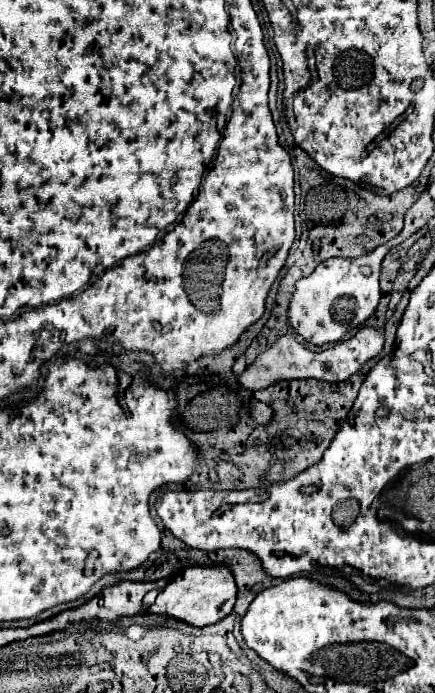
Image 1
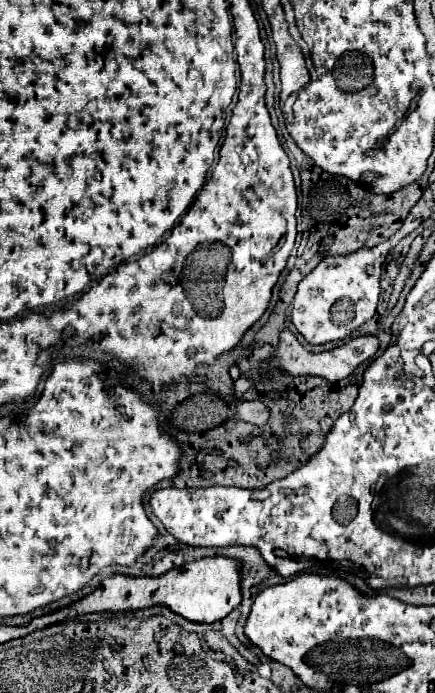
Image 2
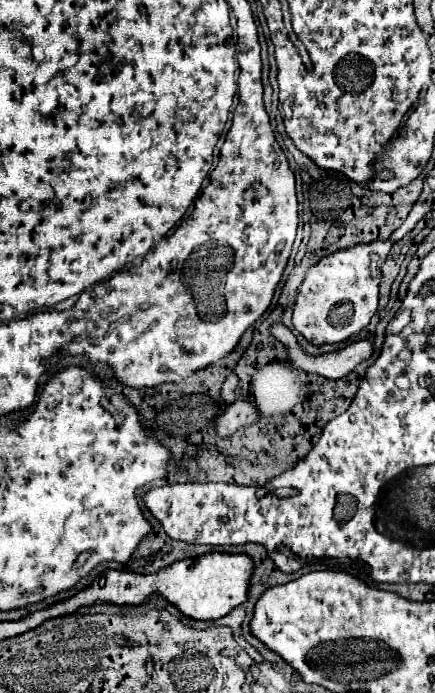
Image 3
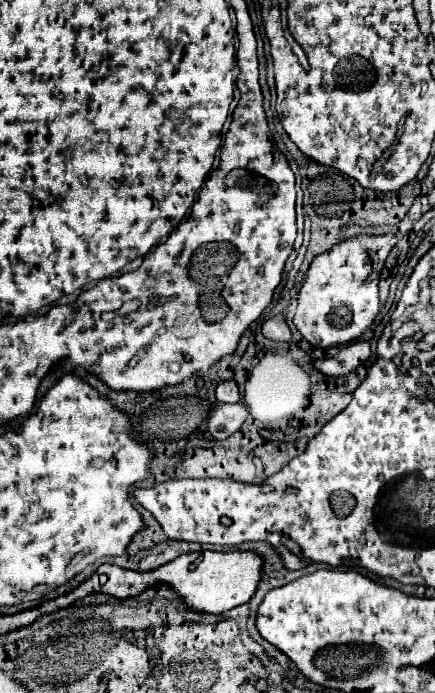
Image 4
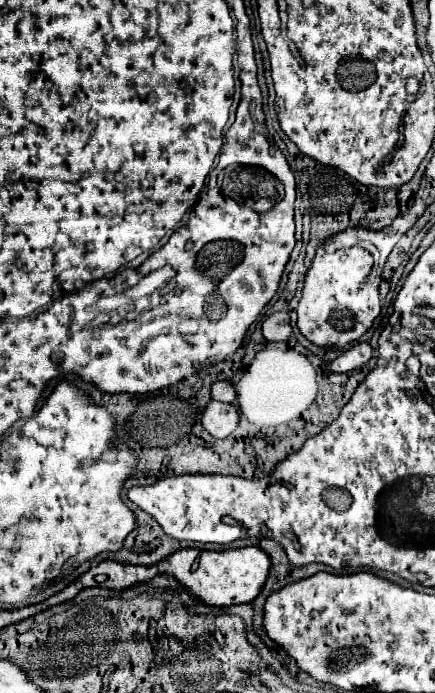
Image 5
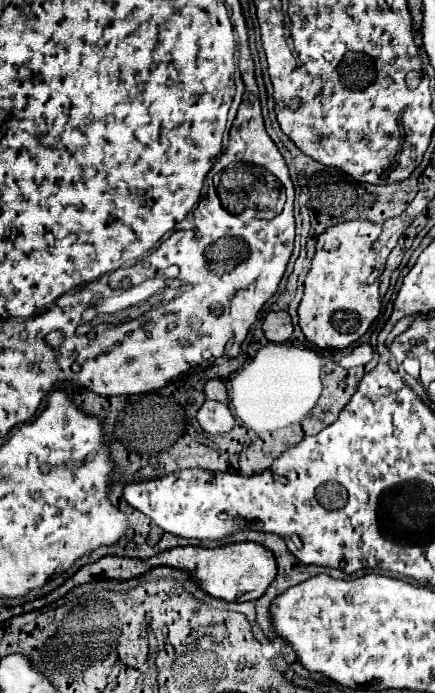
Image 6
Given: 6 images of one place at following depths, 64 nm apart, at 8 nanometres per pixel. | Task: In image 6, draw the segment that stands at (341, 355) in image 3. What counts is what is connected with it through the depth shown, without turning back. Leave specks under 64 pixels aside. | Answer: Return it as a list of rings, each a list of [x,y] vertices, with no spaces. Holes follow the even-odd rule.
[[[270,312],[262,324],[264,336],[274,342],[274,338],[288,338],[290,336],[290,314],[288,312]],[[360,344],[356,346],[350,354],[346,354],[342,360],[340,360],[340,366],[342,368],[354,368],[354,366],[364,366],[372,360],[372,348],[370,344]]]

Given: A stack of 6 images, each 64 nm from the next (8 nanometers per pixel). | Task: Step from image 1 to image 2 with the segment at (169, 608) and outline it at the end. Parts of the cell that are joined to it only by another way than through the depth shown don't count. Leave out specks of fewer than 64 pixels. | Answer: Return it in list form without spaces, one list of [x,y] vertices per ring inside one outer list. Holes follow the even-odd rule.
[[[222,556],[216,558],[202,558],[190,562],[182,568],[174,568],[158,578],[130,578],[116,574],[106,578],[98,590],[88,594],[86,598],[78,600],[76,604],[56,610],[52,614],[34,618],[28,628],[48,628],[52,624],[60,624],[68,618],[76,618],[80,614],[92,612],[136,612],[150,606],[166,606],[174,614],[200,624],[212,624],[226,618],[236,606],[240,604],[240,572],[236,572],[236,560],[228,560]]]

